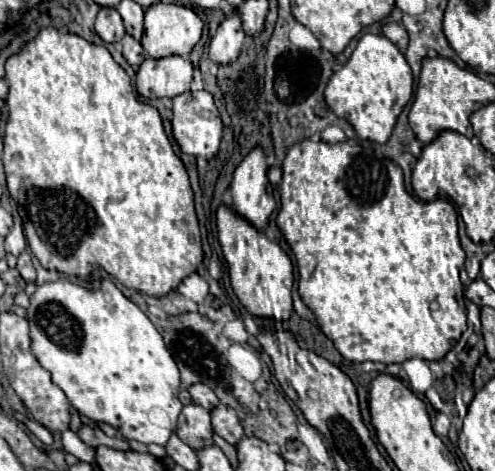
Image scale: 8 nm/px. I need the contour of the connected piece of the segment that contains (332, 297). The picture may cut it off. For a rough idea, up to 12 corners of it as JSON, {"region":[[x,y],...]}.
{"region":[[354,141],[284,159],[298,291],[348,361],[467,330],[458,215]]}

